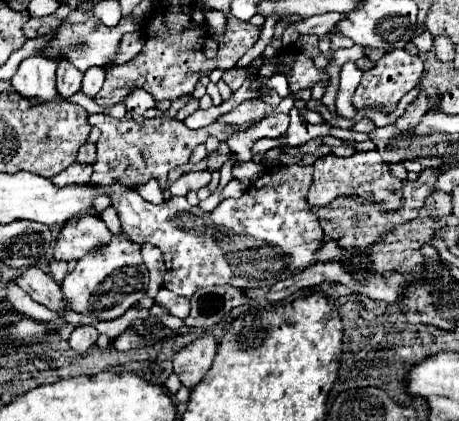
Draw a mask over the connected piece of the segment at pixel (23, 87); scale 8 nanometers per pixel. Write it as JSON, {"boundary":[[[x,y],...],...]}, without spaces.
{"boundary":[[[44,53],[24,59],[12,77],[14,89],[24,97],[40,97],[42,101],[52,101],[56,95],[56,61],[44,57]]]}

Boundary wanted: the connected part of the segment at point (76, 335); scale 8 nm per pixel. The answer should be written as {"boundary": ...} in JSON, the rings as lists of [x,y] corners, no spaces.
{"boundary":[[[82,325],[82,327],[76,327],[76,331],[70,335],[70,347],[76,351],[76,353],[86,353],[92,349],[92,345],[96,343],[98,339],[98,331],[96,327],[92,325]]]}

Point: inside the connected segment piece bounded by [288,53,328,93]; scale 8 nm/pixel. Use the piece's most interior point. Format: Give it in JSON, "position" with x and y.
{"position":[304,74]}

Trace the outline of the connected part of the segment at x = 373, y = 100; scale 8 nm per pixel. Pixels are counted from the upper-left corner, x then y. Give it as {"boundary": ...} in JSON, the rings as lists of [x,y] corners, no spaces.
{"boundary":[[[392,49],[372,69],[364,71],[362,81],[352,97],[352,103],[356,105],[356,109],[382,107],[384,113],[392,113],[396,109],[398,101],[418,83],[422,73],[424,73],[424,67],[422,67],[422,59],[418,55],[412,55],[406,49]]]}

